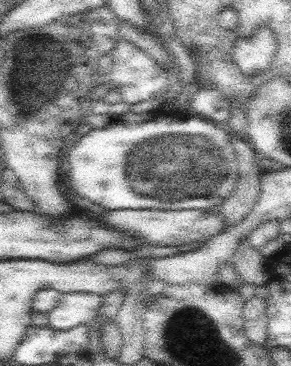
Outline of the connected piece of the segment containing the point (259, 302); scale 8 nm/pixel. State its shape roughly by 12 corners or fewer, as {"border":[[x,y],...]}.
{"border":[[266,298],[244,304],[244,331],[253,344],[268,334]]}

